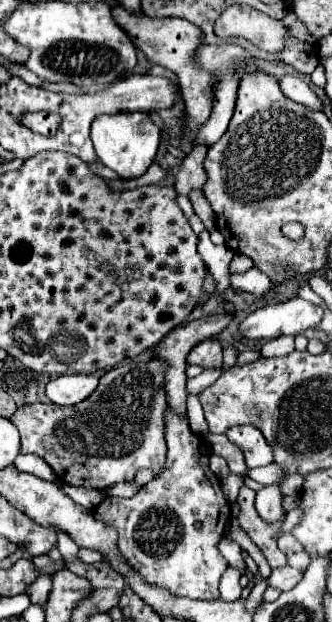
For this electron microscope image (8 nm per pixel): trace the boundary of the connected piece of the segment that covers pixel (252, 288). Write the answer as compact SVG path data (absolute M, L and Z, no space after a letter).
M253 267L245 273L229 273L229 277L231 277L231 287L239 287L241 291L253 293L257 297L267 293L273 287L271 279L263 271L259 271L257 267Z

